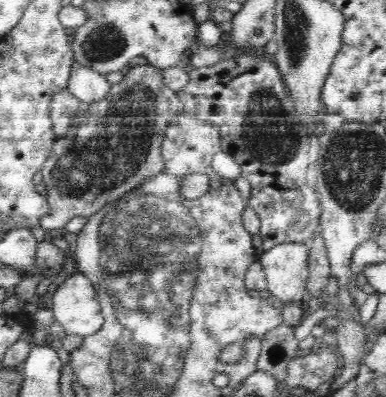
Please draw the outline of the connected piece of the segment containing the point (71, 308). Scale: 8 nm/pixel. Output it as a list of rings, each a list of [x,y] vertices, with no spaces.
[[[77,271],[58,285],[50,300],[50,307],[55,322],[68,335],[93,335],[105,321],[93,284]]]

